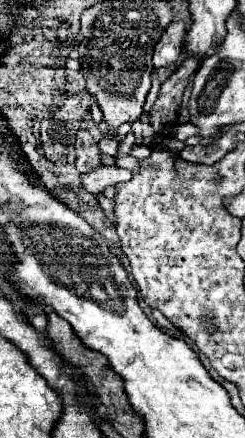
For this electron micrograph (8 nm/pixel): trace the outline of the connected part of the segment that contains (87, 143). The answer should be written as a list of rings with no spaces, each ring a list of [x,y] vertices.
[[[78,129],[76,133],[76,169],[86,173],[100,165],[100,151],[88,129]]]

